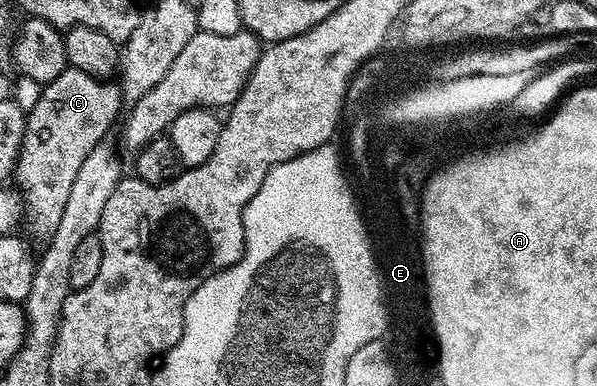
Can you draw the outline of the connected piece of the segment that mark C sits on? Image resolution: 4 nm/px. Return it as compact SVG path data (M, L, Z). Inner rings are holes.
M67 66L65 71L60 73L50 83L41 88L38 100L34 103L34 108L29 108L26 117L26 128L24 129L24 141L20 145L18 154L18 166L16 168L16 180L19 188L25 190L29 186L49 180L51 190L69 192L73 182L80 170L80 165L84 159L93 156L98 150L98 146L107 138L110 126L118 117L121 109L124 109L122 88L114 81L97 79L80 69Z

